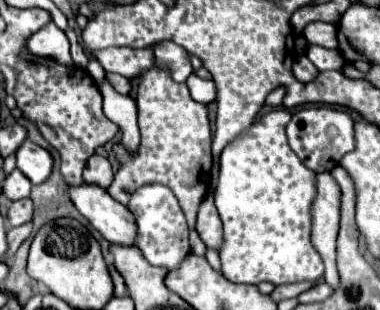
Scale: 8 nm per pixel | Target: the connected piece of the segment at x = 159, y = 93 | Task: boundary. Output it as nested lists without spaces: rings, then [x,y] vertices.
[[[154,65],[140,77],[138,87],[138,125],[142,133],[138,155],[128,155],[122,143],[114,143],[114,153],[120,159],[120,171],[114,175],[114,181],[108,187],[108,193],[120,201],[128,203],[130,195],[148,183],[162,183],[170,187],[186,215],[188,227],[194,227],[198,207],[208,191],[212,163],[212,135],[206,105],[196,103],[184,83],[170,79],[166,69]]]

